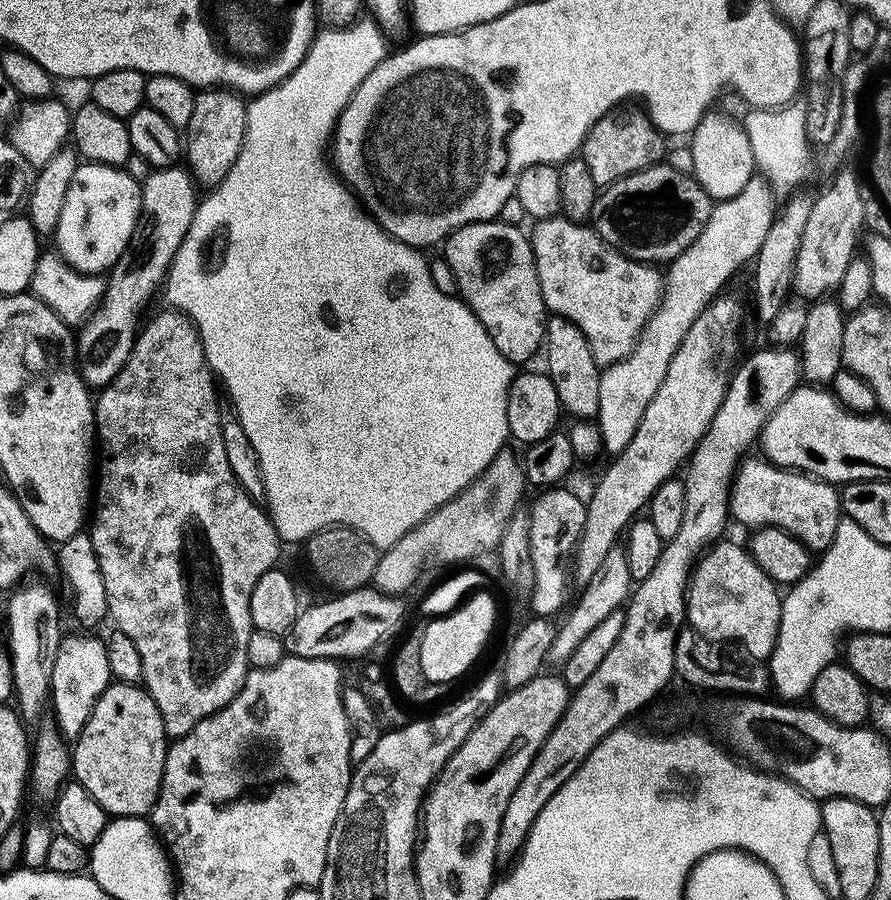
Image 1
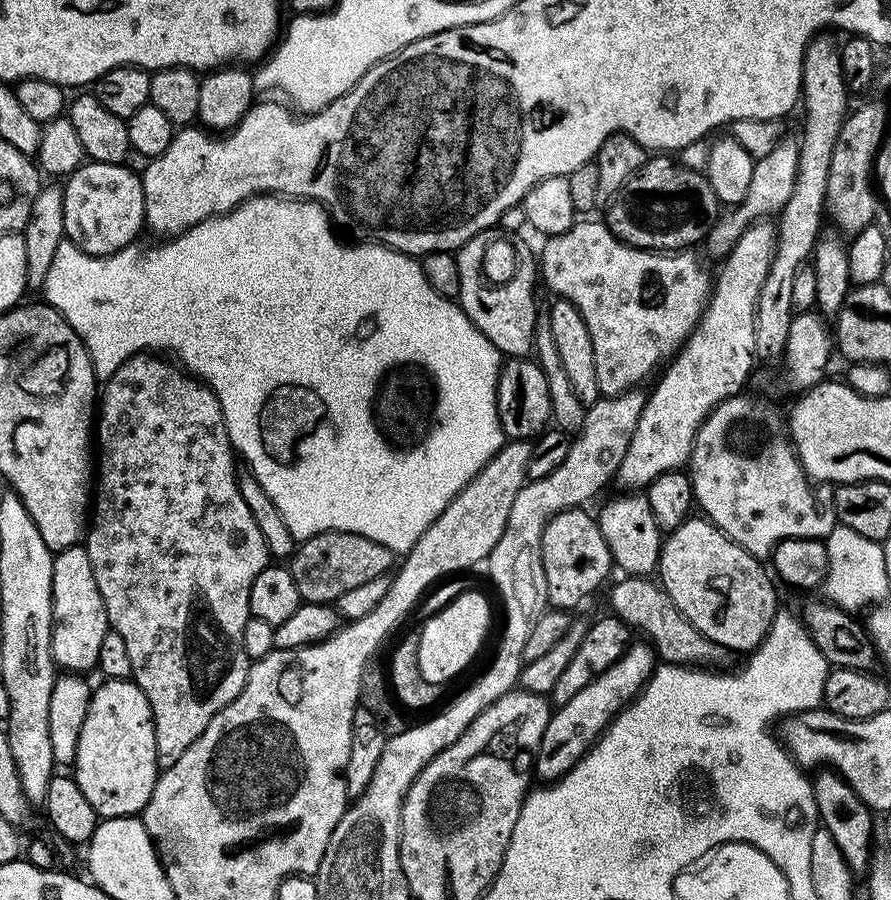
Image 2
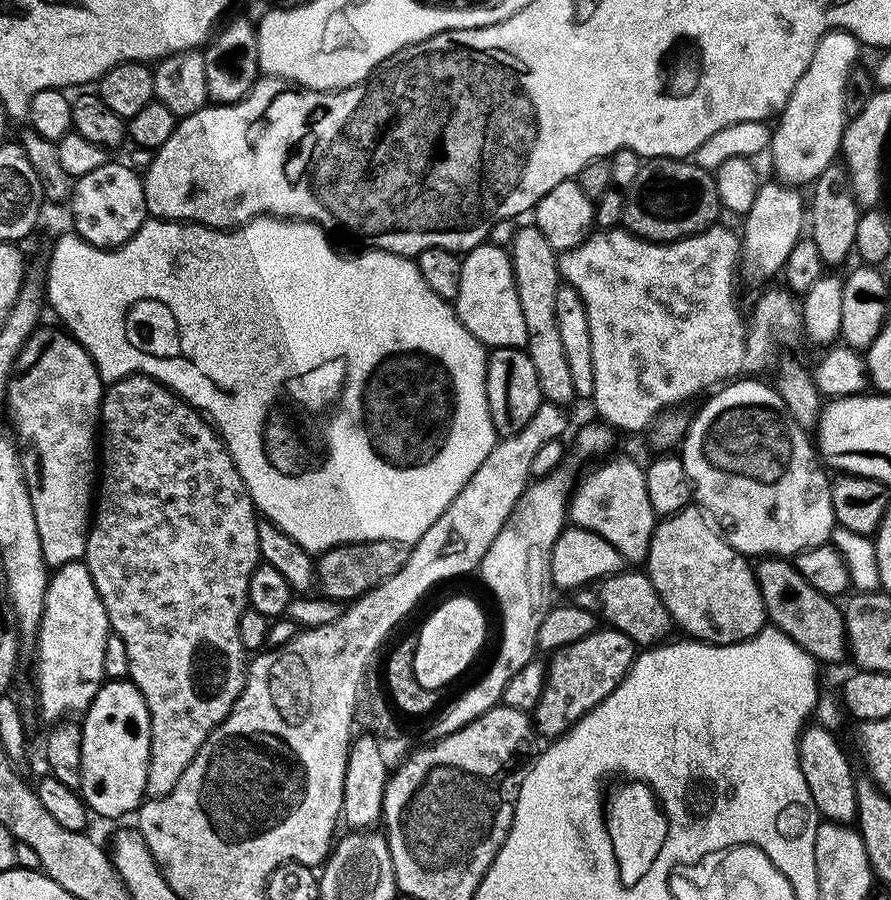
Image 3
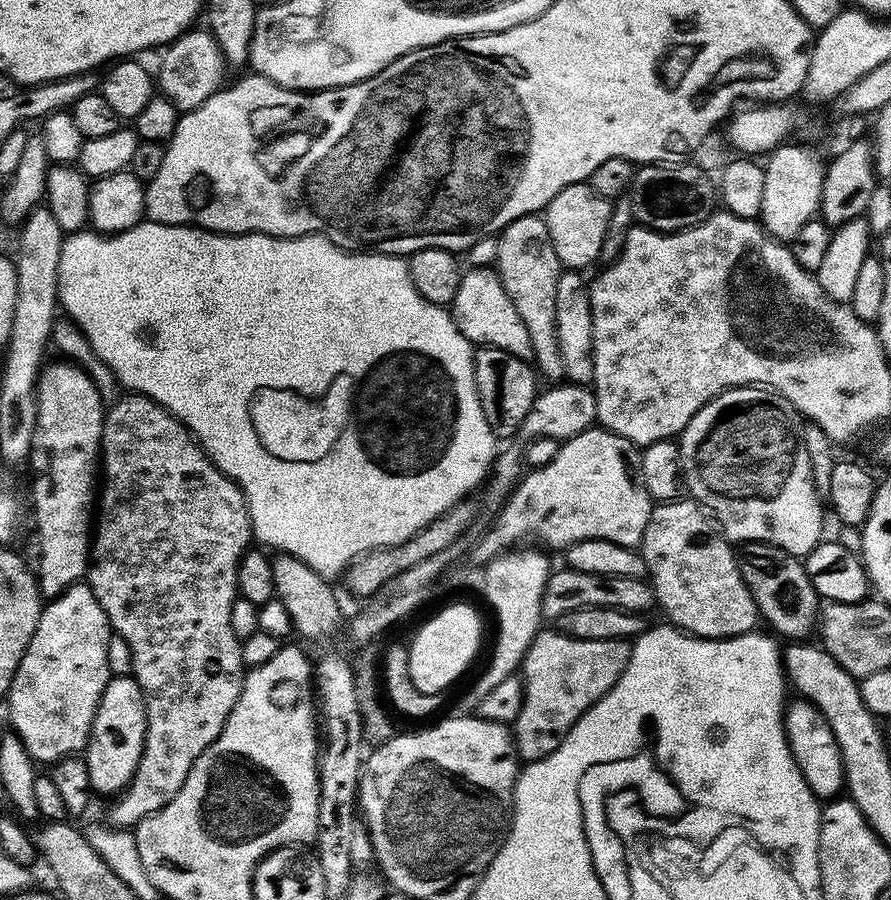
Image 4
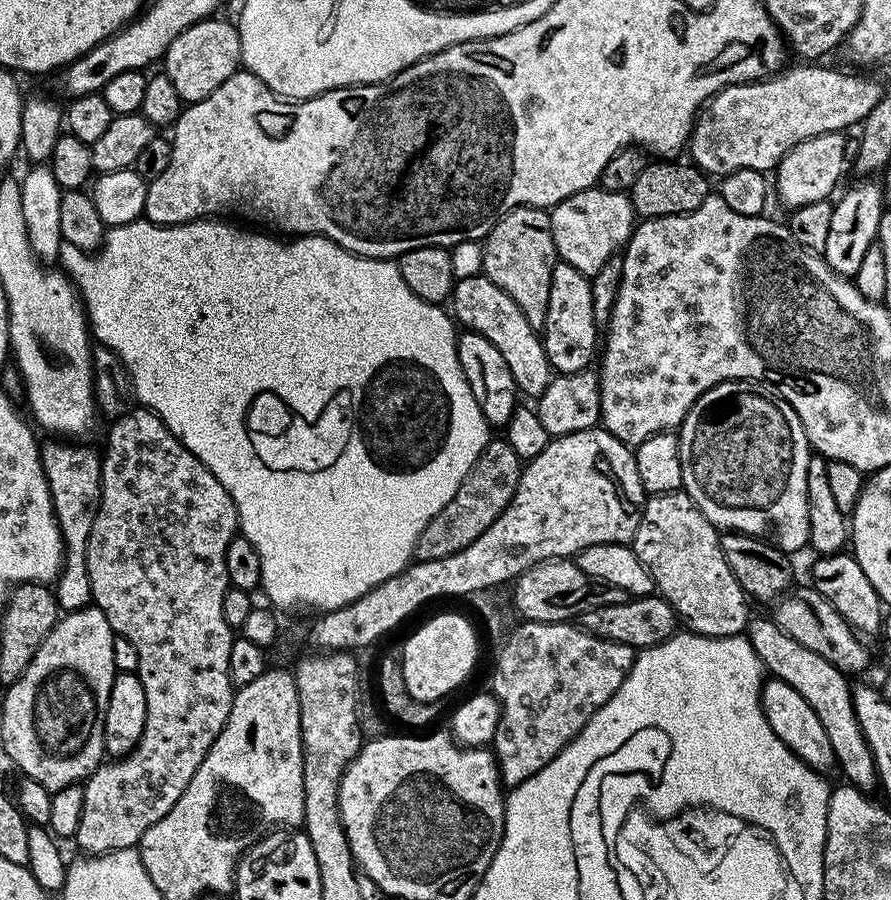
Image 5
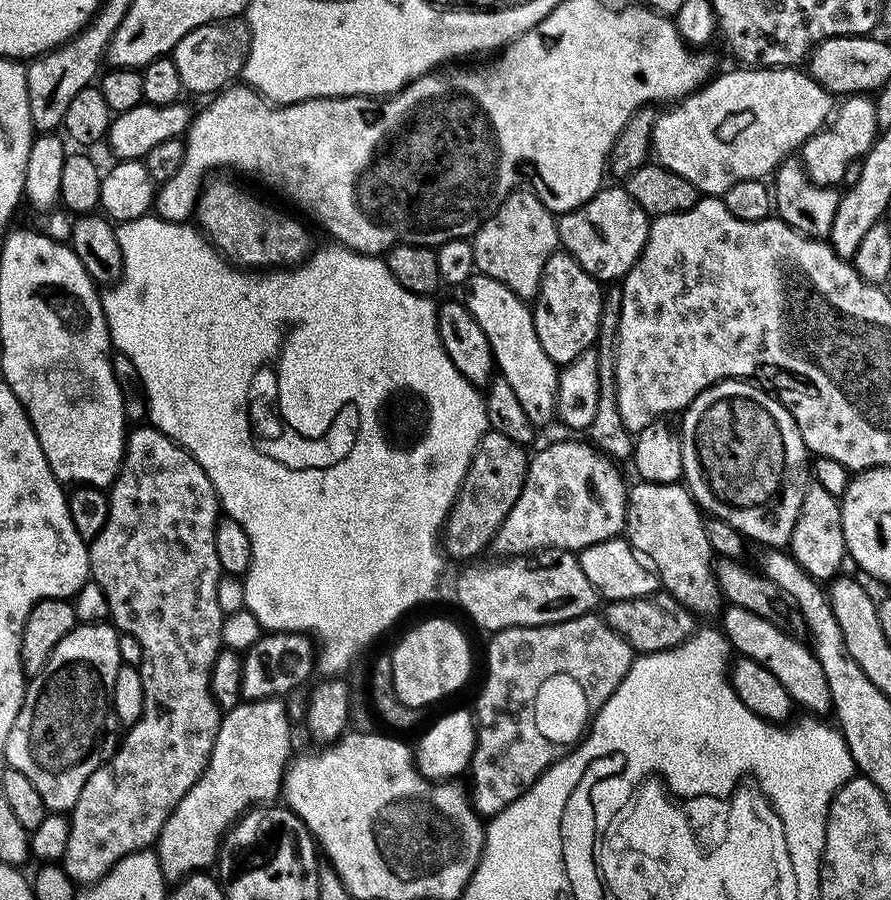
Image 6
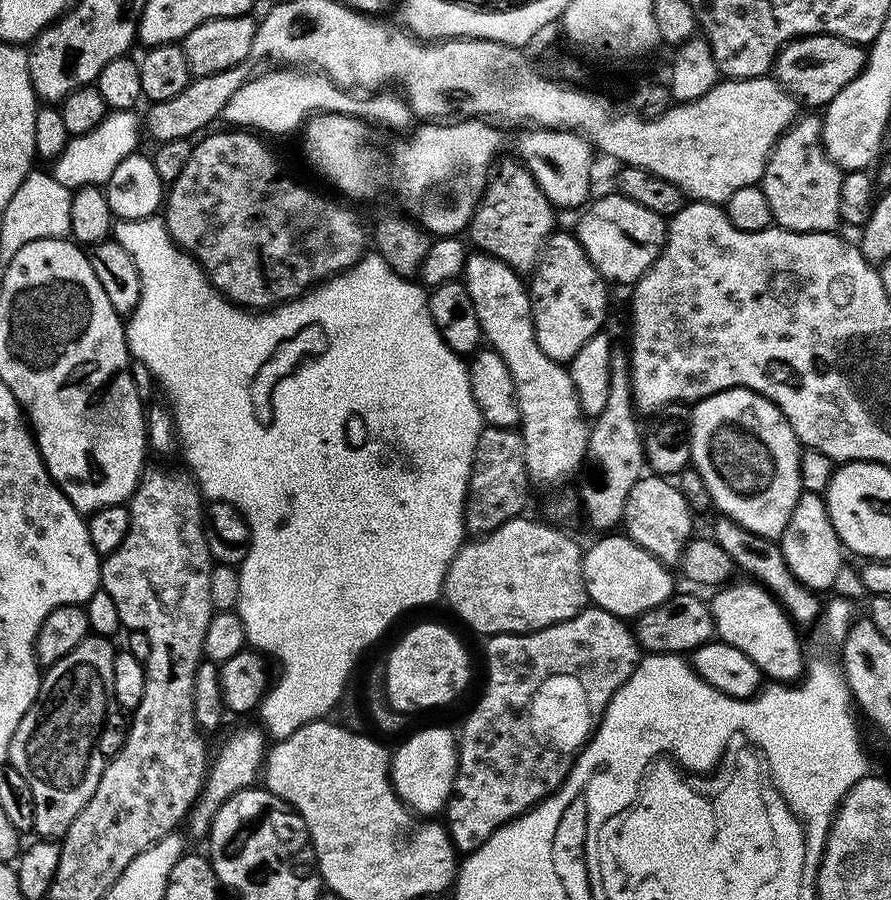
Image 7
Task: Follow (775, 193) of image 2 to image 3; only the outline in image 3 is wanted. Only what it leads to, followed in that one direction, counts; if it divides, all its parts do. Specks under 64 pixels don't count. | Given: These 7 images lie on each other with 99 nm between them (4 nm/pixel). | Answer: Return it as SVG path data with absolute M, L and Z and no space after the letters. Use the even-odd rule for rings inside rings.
M833 30L827 32L814 46L814 58L810 58L810 66L806 66L806 74L798 78L798 86L790 94L786 106L778 114L780 125L773 127L770 132L770 157L772 164L776 167L776 172L781 181L789 186L811 185L812 181L826 170L841 155L840 143L844 137L844 125L846 115L844 116L844 107L848 104L848 91L850 78L853 69L857 67L856 59L860 56L862 45L859 40L850 32L841 32Z

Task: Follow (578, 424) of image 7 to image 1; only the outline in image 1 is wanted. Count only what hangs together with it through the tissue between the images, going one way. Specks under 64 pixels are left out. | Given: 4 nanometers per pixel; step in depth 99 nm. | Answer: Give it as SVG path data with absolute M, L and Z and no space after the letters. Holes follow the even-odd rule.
M498 218L479 220L449 234L442 251L442 258L454 270L459 299L482 322L494 346L513 365L527 365L524 363L541 351L546 323L529 233L515 224L503 224Z

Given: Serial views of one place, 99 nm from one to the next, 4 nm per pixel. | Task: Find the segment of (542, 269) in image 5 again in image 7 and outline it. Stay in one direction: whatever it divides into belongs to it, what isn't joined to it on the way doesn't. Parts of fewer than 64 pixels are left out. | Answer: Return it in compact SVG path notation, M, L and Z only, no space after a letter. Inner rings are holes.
M513 160L506 161L504 165L501 163L495 169L484 195L480 197L480 203L476 206L472 221L468 223L466 236L473 249L506 262L506 266L518 273L528 274L535 269L540 260L540 251L557 227L558 212L546 198L528 167Z

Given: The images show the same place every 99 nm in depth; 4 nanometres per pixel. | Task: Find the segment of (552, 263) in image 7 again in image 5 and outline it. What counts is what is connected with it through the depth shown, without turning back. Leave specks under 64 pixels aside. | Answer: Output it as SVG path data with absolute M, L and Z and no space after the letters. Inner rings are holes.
M563 262L556 263L554 278L550 278L550 306L546 308L546 322L542 329L549 365L561 376L589 371L598 356L596 328L598 321L594 318L591 279L574 270L574 266Z

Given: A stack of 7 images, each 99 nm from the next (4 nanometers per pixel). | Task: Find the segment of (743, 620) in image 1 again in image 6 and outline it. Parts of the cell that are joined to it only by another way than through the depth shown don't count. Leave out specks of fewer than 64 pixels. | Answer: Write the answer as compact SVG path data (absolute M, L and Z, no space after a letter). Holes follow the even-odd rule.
M633 483L628 489L626 539L654 569L658 584L697 617L721 611L722 597L714 571L714 553L707 538L705 517L683 483Z

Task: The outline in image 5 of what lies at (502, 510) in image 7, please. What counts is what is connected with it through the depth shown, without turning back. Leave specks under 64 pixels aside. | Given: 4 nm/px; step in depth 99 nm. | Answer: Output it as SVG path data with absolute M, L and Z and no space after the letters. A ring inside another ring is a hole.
M489 439L476 465L470 470L470 474L466 474L462 486L458 486L454 498L450 498L450 502L446 502L446 506L442 506L440 513L422 530L416 543L415 559L450 558L450 554L458 554L458 550L466 550L470 542L482 538L482 534L486 534L486 530L494 526L498 514L502 514L502 510L506 510L506 506L514 498L521 471L521 458L514 454L507 439Z

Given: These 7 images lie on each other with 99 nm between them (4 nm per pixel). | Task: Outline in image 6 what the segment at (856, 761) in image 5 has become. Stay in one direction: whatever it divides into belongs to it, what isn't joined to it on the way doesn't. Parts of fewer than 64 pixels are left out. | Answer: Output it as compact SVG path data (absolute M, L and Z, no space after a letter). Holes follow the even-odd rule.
M731 606L722 612L724 625L722 631L733 649L740 651L741 657L753 660L762 665L782 686L786 686L786 694L790 694L793 705L805 708L808 714L826 714L832 712L830 686L826 686L826 674L822 674L822 666L816 653L807 643L804 644L791 632L783 632L778 626L766 622L766 618L758 618L758 614L750 614L750 610L742 610Z

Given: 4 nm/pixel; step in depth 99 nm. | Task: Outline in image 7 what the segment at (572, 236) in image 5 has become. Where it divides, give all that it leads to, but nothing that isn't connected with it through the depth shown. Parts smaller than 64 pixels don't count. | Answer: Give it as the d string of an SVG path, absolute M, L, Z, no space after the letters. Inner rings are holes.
M619 194L611 195L604 196L601 200L593 199L579 213L580 221L574 227L574 235L582 250L586 250L586 258L590 258L605 281L613 285L631 286L642 278L642 274L646 274L646 270L650 270L658 258L664 245L666 220L665 217L654 214L654 210L646 210L646 206L630 202L630 198Z

